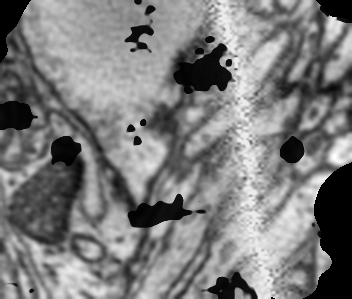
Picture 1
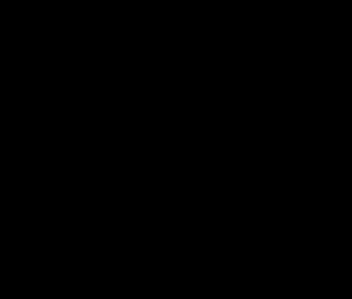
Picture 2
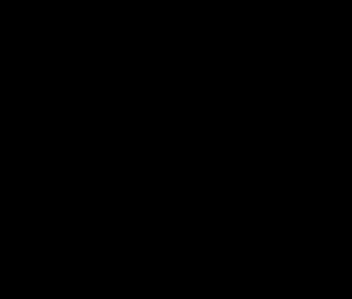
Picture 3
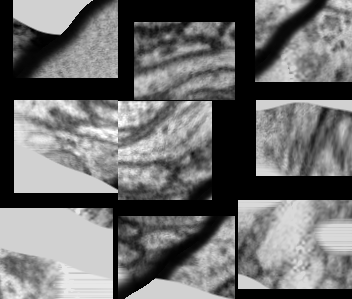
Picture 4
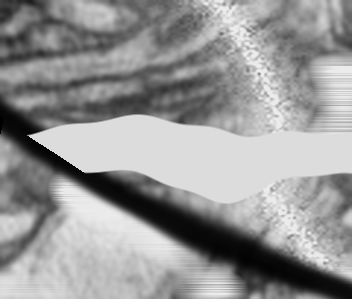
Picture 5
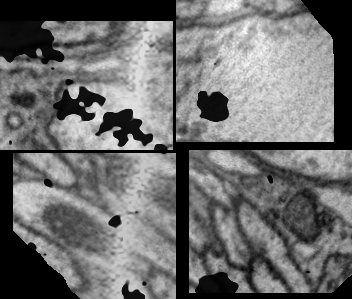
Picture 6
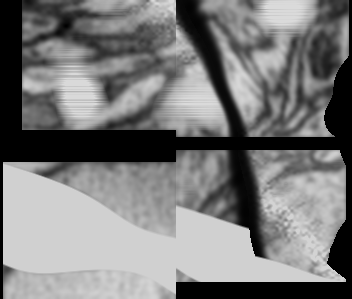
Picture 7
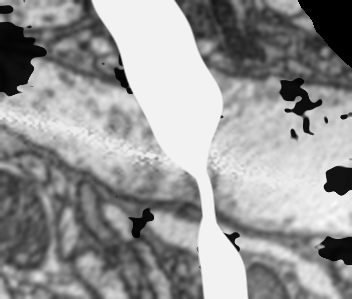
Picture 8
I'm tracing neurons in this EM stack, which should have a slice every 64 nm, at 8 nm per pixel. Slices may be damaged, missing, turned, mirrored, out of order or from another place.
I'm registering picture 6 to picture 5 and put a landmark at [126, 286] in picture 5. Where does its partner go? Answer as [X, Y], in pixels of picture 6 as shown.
[303, 51]

